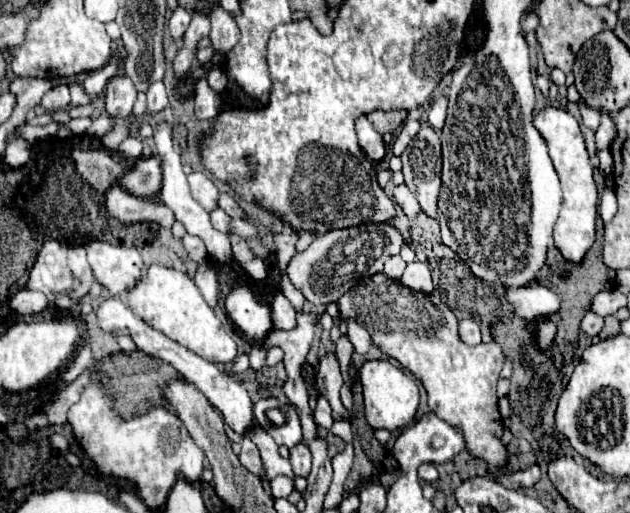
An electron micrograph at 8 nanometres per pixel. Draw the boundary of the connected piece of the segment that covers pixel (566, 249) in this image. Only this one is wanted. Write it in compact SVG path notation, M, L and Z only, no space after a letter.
M547 106L537 112L535 116L535 128L541 132L541 136L547 142L551 162L557 170L561 190L563 190L563 204L559 218L553 228L555 246L561 250L563 258L569 262L581 262L585 252L595 242L595 218L597 218L597 205L599 194L595 180L593 180L593 168L589 162L589 154L585 148L585 138L579 128L579 122L575 116L571 116L565 108Z

